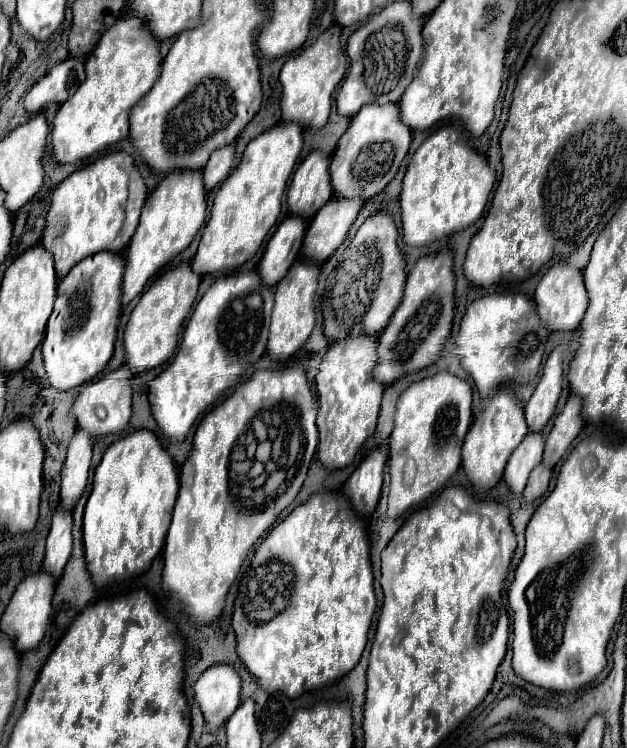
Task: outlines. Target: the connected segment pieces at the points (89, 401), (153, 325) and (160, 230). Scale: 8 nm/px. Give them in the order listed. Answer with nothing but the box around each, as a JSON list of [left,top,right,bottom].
[[72,376,132,436],[124,266,200,374],[122,170,206,304]]

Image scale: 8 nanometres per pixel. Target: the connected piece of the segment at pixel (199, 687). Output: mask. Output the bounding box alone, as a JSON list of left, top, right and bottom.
[194,664,240,732]

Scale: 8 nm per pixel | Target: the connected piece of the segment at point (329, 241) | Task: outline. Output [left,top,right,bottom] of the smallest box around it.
[302,198,362,262]

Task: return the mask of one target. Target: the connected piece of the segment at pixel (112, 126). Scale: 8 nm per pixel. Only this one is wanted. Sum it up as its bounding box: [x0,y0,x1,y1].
[52,14,160,164]

